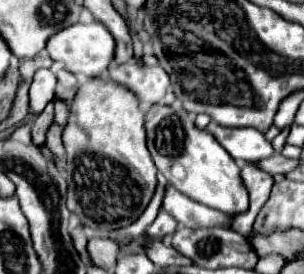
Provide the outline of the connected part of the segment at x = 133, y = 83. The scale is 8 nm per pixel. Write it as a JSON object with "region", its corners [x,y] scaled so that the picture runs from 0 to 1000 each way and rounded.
{"region":[[[428,226],[401,241],[362,241],[355,285],[447,336],[467,380],[526,372],[546,350],[546,328],[559,314],[559,285],[526,241],[467,241],[467,234],[428,234]]]}

